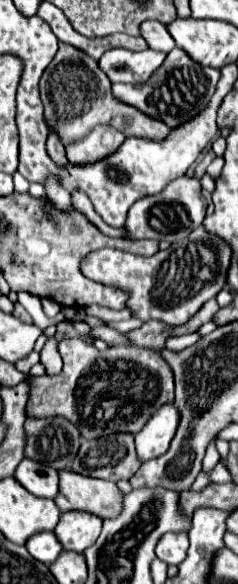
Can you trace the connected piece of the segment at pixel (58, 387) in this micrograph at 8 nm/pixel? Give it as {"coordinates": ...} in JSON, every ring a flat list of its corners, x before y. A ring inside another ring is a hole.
{"coordinates":[[65,338,59,342,63,370,57,376,27,376,27,418,67,416,83,438,95,440,109,434,137,434,149,416,173,402,173,372,153,350,107,348,97,350,89,340]]}

